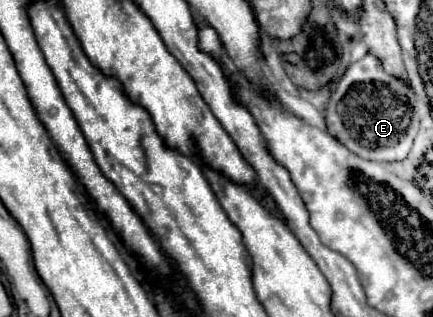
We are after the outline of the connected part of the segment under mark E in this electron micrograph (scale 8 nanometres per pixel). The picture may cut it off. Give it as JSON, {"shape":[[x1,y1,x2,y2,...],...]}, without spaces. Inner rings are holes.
{"shape":[[365,55,357,63,349,65,327,103,327,133,361,159,403,161,411,151,417,133,417,121,411,119,413,113,409,97,411,91,403,81,387,75,373,55]]}

